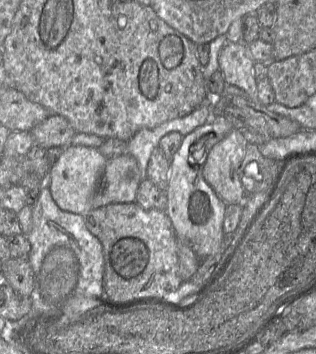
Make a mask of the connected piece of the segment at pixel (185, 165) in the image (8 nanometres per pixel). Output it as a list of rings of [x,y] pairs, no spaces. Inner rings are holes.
[[[212,116],[209,122],[197,127],[182,138],[182,143],[170,160],[169,183],[166,189],[166,213],[179,240],[182,240],[201,259],[216,254],[224,238],[223,219],[226,204],[206,182],[202,166],[209,154],[209,139],[216,137],[214,128],[222,128],[223,137],[232,129],[232,123],[222,116]],[[196,153],[200,157],[197,168],[189,163],[189,156]]]

